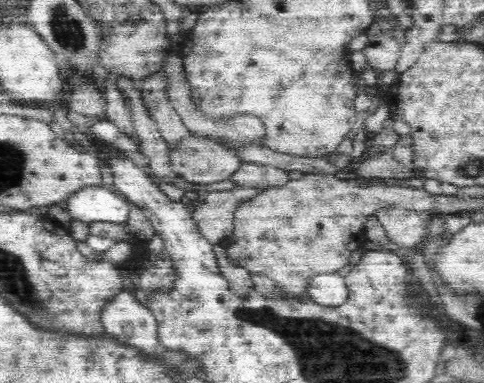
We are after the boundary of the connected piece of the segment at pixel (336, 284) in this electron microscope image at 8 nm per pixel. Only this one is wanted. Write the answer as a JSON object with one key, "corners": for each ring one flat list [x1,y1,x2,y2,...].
{"corners":[[322,272,307,280,303,296,322,306,334,306,346,302,348,289,341,272]]}

